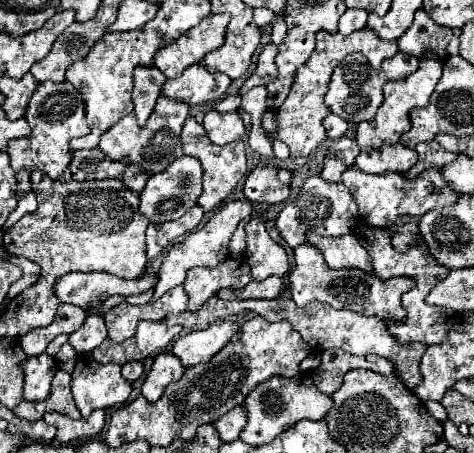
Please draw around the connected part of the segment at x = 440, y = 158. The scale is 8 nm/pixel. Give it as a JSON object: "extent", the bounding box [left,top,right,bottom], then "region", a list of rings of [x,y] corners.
{"extent":[401,140,457,178],"region":[[[435,140],[420,143],[415,147],[415,151],[418,153],[417,166],[413,166],[413,170],[409,170],[409,174],[401,174],[405,178],[417,178],[417,174],[421,174],[433,166],[443,168],[445,164],[451,164],[457,158],[455,154],[445,150],[441,144],[437,144]]]}

